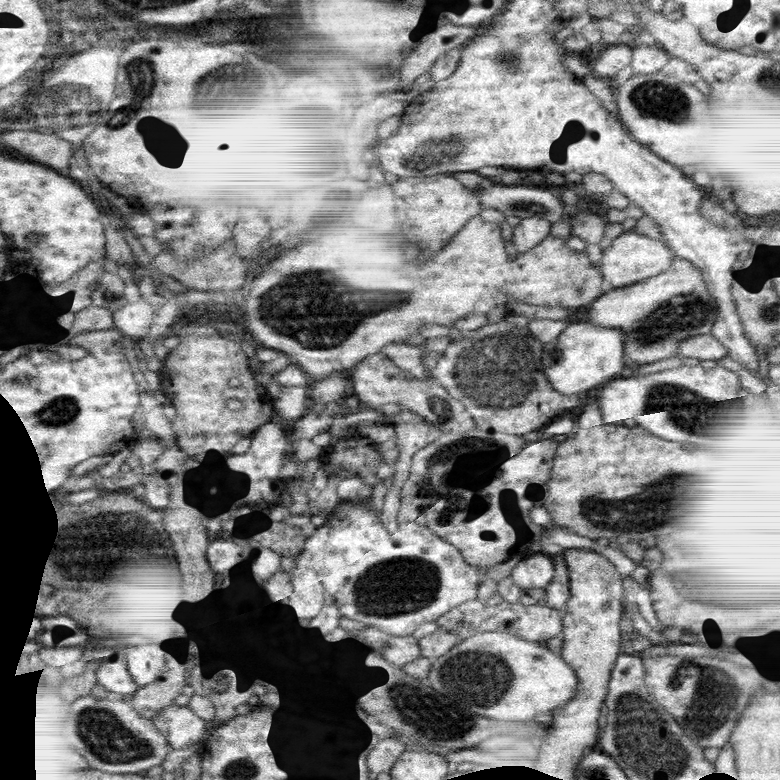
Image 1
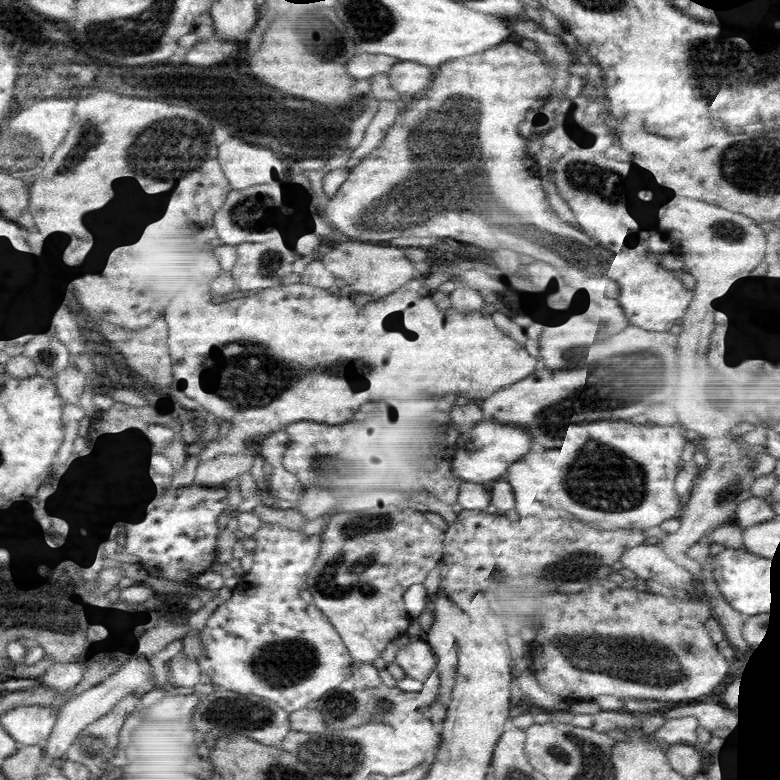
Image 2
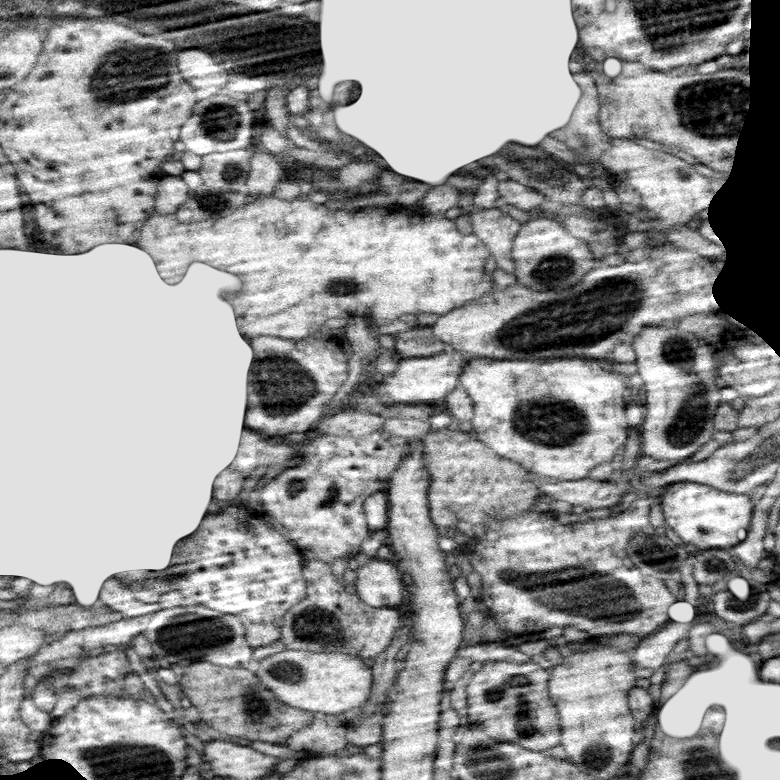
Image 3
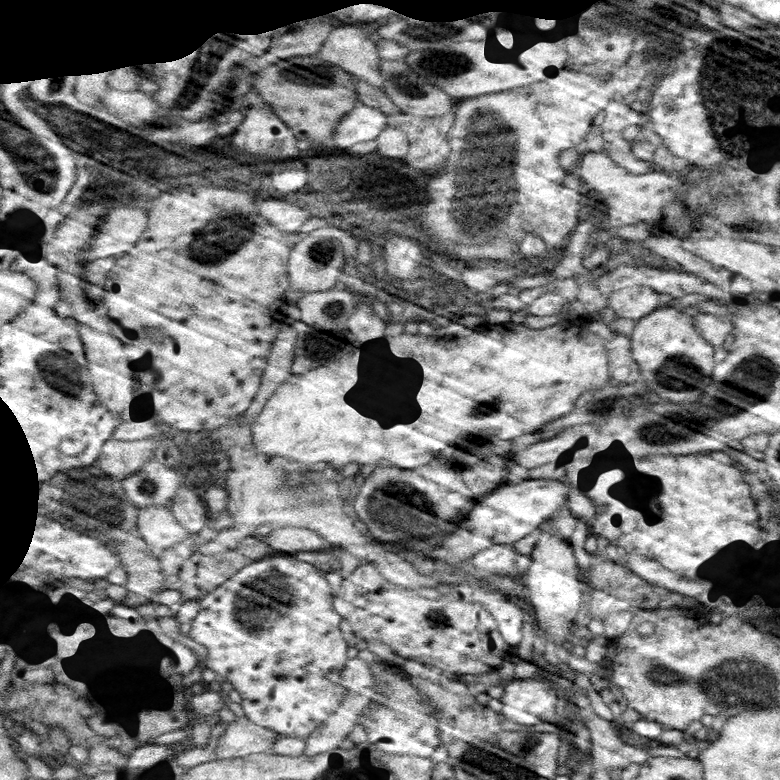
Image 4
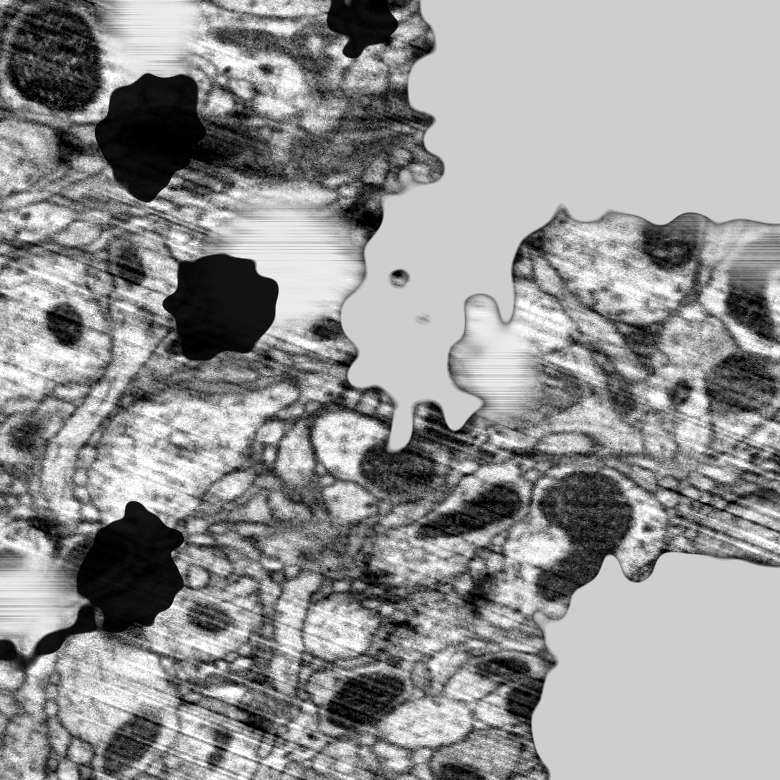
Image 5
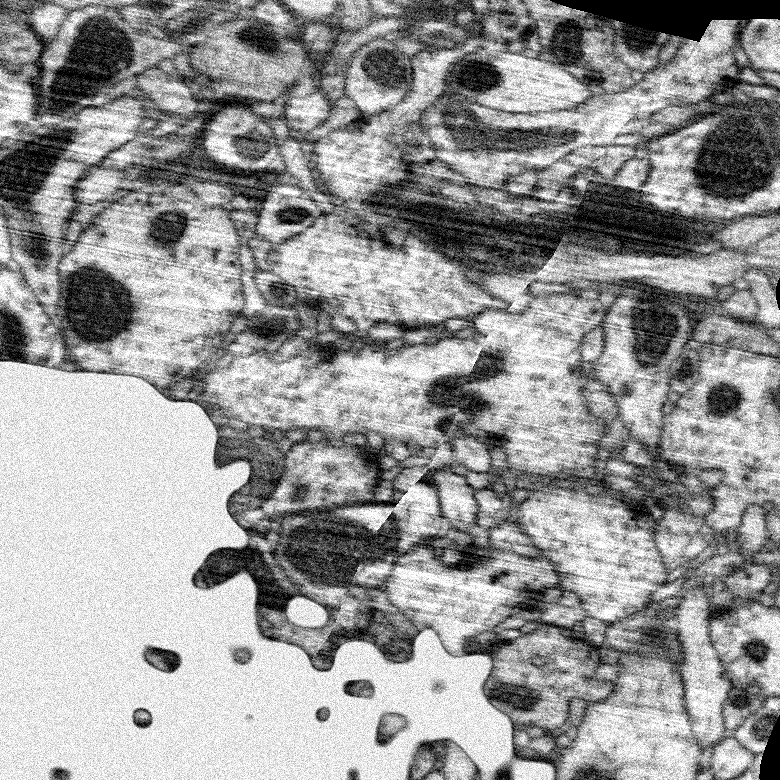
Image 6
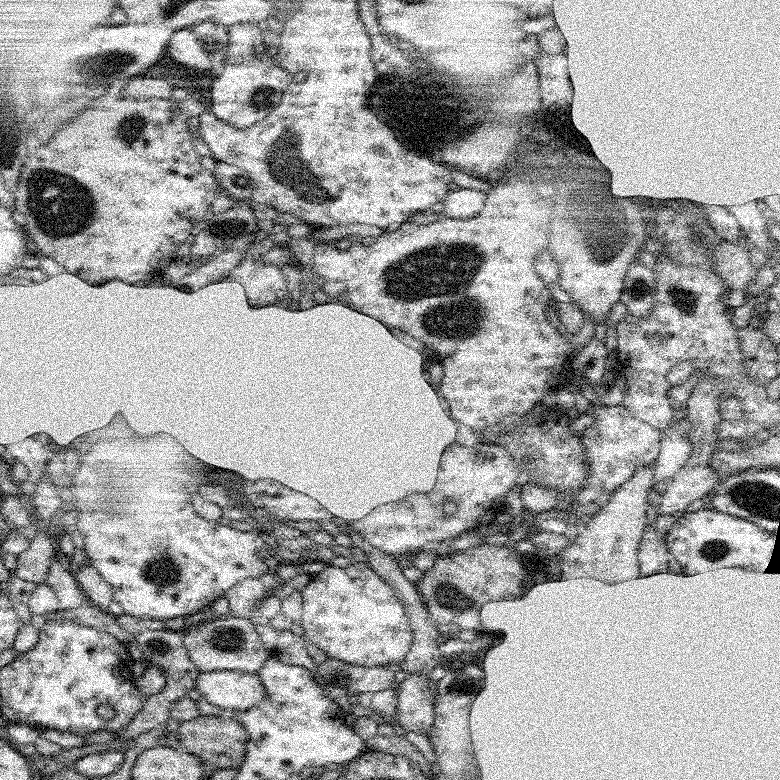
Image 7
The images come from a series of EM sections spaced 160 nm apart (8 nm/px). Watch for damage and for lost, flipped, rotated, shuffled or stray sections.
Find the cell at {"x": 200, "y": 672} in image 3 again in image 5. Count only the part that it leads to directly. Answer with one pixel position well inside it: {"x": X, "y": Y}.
{"x": 486, "y": 757}

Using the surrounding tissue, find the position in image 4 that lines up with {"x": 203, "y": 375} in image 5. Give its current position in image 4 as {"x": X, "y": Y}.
{"x": 632, "y": 437}

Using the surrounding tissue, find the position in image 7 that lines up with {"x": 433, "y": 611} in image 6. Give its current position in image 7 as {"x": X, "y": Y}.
{"x": 387, "y": 523}

